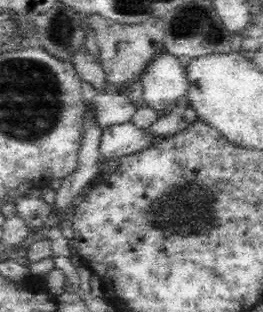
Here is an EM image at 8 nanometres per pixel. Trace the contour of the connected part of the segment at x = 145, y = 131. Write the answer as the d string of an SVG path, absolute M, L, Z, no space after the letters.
M127 121L102 132L100 152L111 158L143 152L166 145L172 136L172 134L150 130L148 126L140 126L136 122Z

